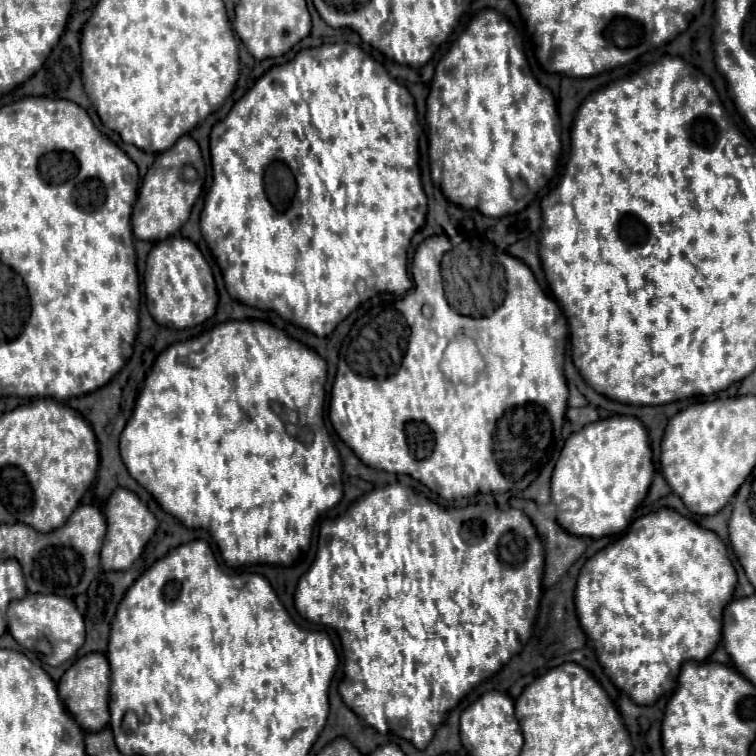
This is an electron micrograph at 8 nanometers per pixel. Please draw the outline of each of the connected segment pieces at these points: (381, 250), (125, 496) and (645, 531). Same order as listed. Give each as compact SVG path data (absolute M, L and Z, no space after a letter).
M331 43L301 49L295 59L271 67L255 85L233 105L229 115L211 129L211 167L213 185L205 197L201 211L201 235L213 251L225 279L229 295L241 303L259 309L273 309L283 319L319 335L329 335L339 321L343 321L359 303L379 291L405 293L411 287L407 275L407 249L415 231L425 223L427 197L419 175L419 137L421 129L415 117L415 103L411 93L399 85L383 67L359 47L351 43Z
M115 489L105 505L105 519L107 519L107 535L101 549L101 567L105 571L125 571L133 565L133 561L143 553L145 543L153 535L157 527L157 519L153 513L141 503L141 499L131 493L129 489Z
M661 507L649 515L643 515L639 519L635 519L629 527L629 531L617 539L615 543L607 545L607 549L601 549L599 553L595 553L591 559L587 559L587 563L581 567L579 579L577 579L577 587L575 587L575 607L577 607L577 617L579 623L583 627L583 631L587 633L599 663L603 665L605 673L611 677L611 681L623 691L627 693L637 705L651 705L655 703L661 695L671 693L675 687L675 679L679 675L679 669L685 661L693 659L693 661L707 661L709 655L713 653L713 649L717 647L719 639L721 639L721 617L723 617L723 609L725 605L730 603L734 597L735 585L737 585L737 575L735 569L727 557L727 547L723 545L723 541L719 539L717 533L699 527L695 521L683 517L681 513L677 513L675 509L669 507Z

